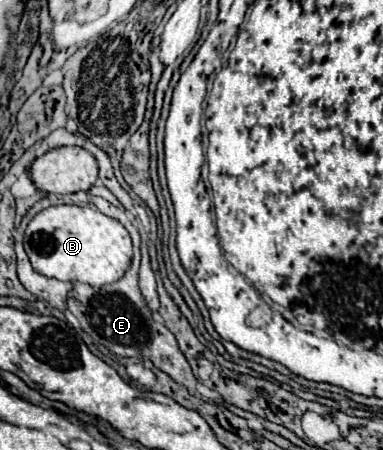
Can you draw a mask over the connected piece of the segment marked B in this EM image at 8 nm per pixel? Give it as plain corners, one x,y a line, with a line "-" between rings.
58,205
58,207
48,207
48,209
40,211
26,227
24,249
30,257
32,267
38,273
60,279
60,281
88,283
92,287
100,287
100,285
118,281
132,263
132,241
130,241
128,231
124,229
124,225
112,217
106,217
98,209
78,207
78,205

